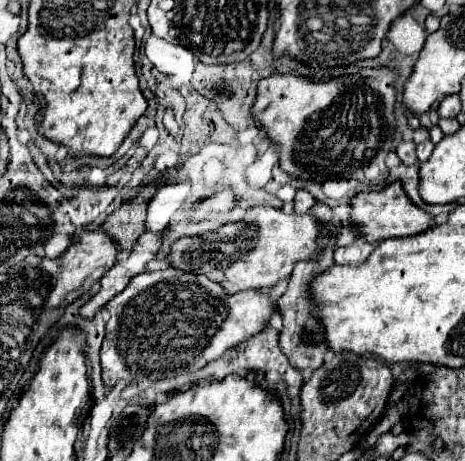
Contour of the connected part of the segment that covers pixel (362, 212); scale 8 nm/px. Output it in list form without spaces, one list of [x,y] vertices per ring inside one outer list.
[[[399,182],[387,184],[383,190],[379,192],[361,192],[355,194],[351,198],[351,216],[347,220],[349,226],[357,228],[361,238],[365,238],[365,242],[375,244],[387,238],[403,238],[403,236],[413,236],[419,232],[425,232],[431,226],[431,218],[429,214],[425,214],[423,210],[419,210],[405,194],[405,190],[401,188]]]

